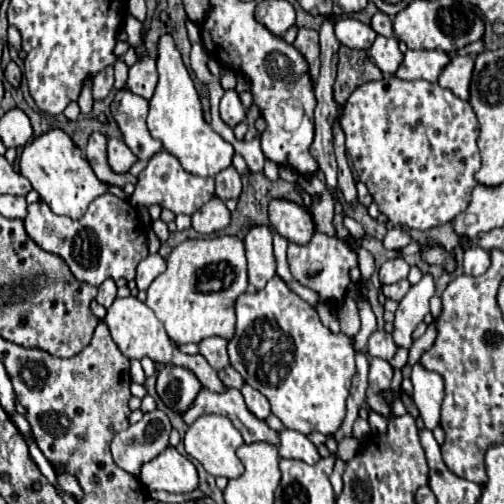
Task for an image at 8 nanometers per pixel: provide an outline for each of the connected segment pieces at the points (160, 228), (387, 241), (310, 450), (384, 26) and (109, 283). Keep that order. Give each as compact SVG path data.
M158 218L158 220L152 220L152 222L150 222L150 228L154 230L154 234L158 236L158 240L160 240L162 244L168 240L168 234L170 234L170 232L168 232L168 226L166 226L164 220L160 220L160 218Z
M396 226L396 228L390 228L388 230L388 234L386 234L386 238L384 238L384 246L388 248L388 250L402 250L404 246L408 246L410 244L410 234L404 230L404 228L400 228L400 226Z
M284 430L280 434L280 458L294 458L302 460L306 464L316 464L320 460L318 448L308 440L308 436L296 432L296 430Z
M376 12L374 18L372 18L372 22L370 22L370 26L372 26L380 36L386 36L386 38L394 36L394 30L392 30L392 18L390 18L388 14L384 14L384 12Z
M112 278L104 280L100 286L98 286L98 296L96 296L96 302L102 304L104 308L108 308L116 298L116 284Z

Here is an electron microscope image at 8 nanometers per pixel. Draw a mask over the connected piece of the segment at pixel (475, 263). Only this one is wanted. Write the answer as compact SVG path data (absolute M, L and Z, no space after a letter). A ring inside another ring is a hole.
M472 246L464 252L464 274L482 276L488 270L488 252L480 246Z

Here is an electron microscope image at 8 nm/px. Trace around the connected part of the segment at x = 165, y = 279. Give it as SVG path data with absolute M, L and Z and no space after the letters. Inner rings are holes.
M222 236L222 238L196 238L186 240L176 246L168 256L168 268L162 272L148 288L146 304L154 310L154 314L164 324L170 340L174 344L200 344L204 338L220 336L224 340L232 340L236 328L236 300L248 292L248 274L246 274L246 256L244 256L244 242L236 240L236 236Z

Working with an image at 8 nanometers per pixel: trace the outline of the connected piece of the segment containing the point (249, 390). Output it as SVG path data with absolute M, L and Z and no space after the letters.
M244 384L242 394L244 394L244 400L246 400L246 404L248 404L248 408L250 408L250 412L252 412L254 416L258 416L258 418L264 420L264 418L268 418L268 416L272 414L270 402L268 402L268 398L266 398L264 394L260 394L258 390L254 390L254 388L248 386L248 384Z

